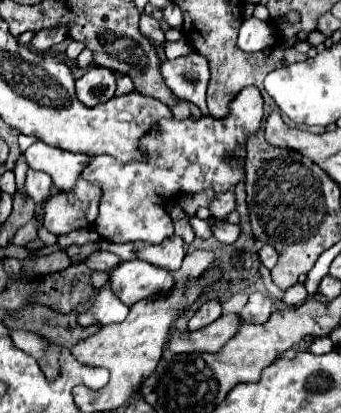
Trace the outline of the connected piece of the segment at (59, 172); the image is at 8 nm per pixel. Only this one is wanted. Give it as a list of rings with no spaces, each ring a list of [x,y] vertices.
[[[37,140],[33,146],[25,150],[25,162],[33,170],[43,170],[53,178],[55,190],[71,190],[75,180],[83,172],[85,164],[89,164],[91,156],[87,154],[73,154],[67,150],[59,150],[55,146],[43,144]]]

